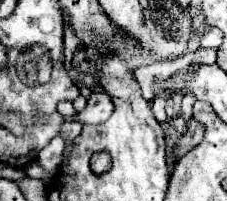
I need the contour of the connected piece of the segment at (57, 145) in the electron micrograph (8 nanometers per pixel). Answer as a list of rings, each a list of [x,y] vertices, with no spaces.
[[[54,137],[50,141],[50,145],[44,147],[44,151],[38,155],[38,163],[50,173],[54,175],[58,171],[58,167],[62,165],[62,153],[66,149],[66,139],[64,137]]]

